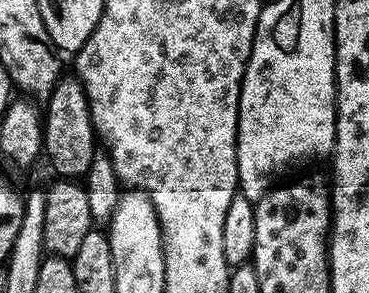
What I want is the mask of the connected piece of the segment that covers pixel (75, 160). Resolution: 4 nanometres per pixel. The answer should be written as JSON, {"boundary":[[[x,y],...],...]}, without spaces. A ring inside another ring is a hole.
{"boundary":[[[65,75],[54,86],[42,112],[44,126],[43,155],[48,156],[52,168],[60,178],[83,178],[90,170],[90,162],[98,151],[98,137],[92,128],[92,115],[84,86],[75,75]]]}

